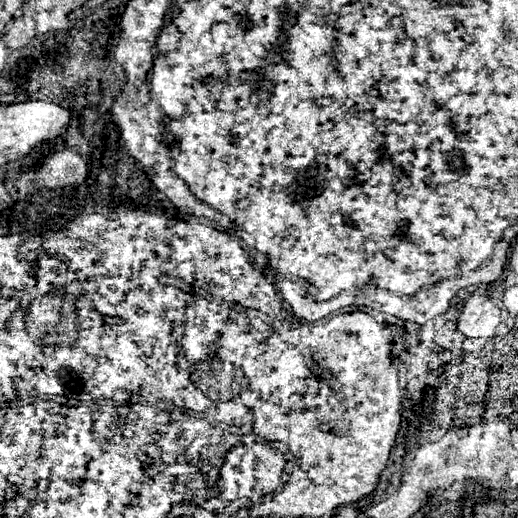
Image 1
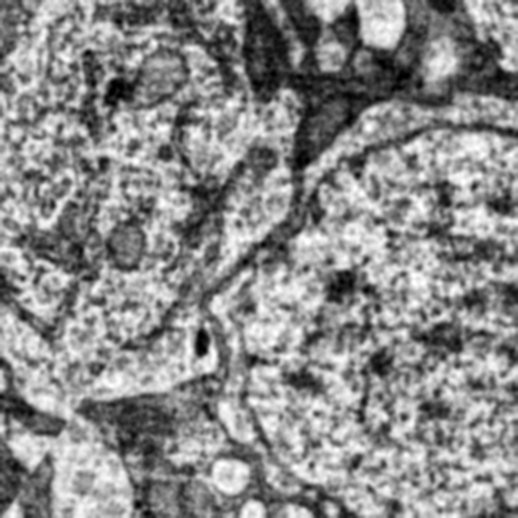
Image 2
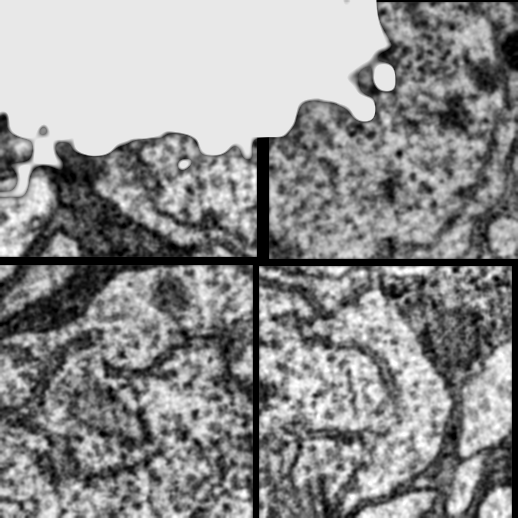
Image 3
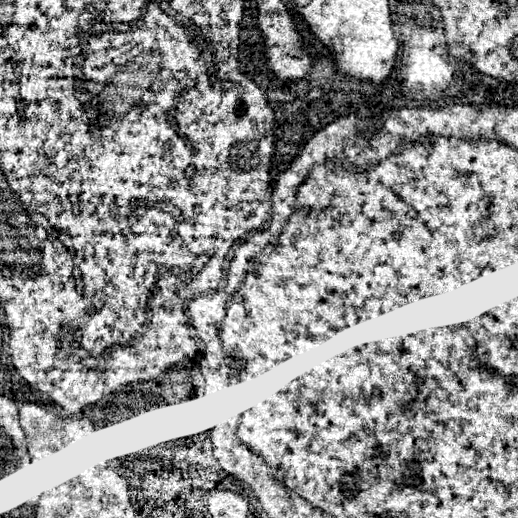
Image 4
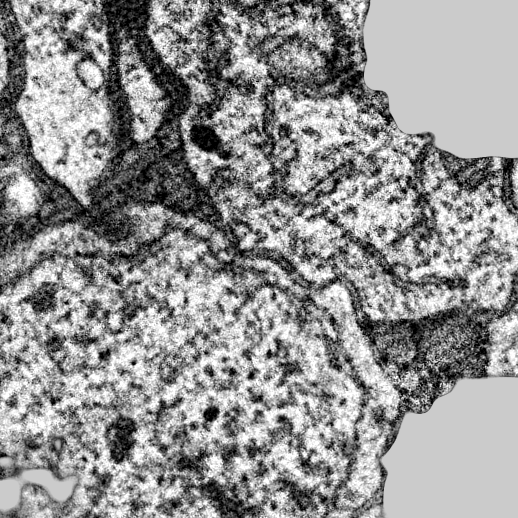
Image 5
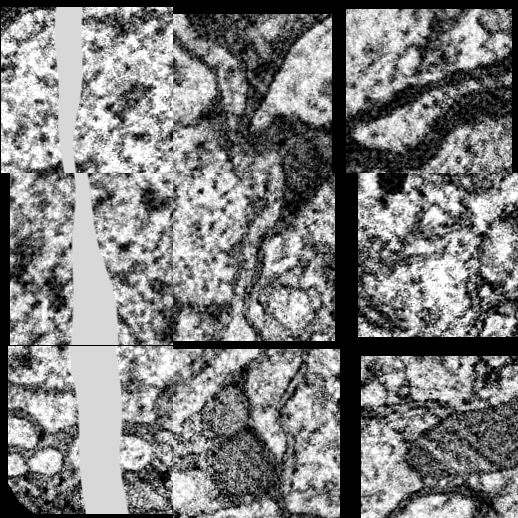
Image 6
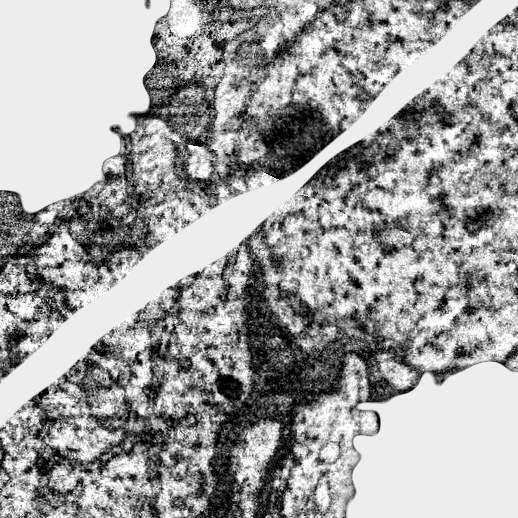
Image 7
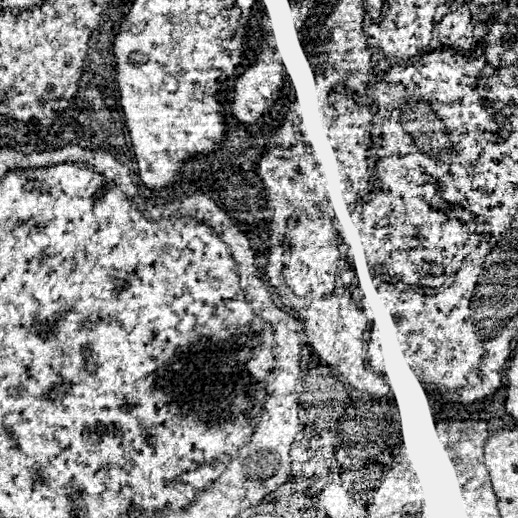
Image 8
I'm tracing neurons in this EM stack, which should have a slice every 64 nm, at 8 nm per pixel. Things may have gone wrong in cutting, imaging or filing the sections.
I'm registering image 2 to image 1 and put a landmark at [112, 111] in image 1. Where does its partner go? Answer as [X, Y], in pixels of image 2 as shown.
[401, 87]

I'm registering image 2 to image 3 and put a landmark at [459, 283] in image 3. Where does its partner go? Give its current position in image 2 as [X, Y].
[199, 443]

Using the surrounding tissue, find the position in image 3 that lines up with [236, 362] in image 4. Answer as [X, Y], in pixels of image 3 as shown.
[386, 247]

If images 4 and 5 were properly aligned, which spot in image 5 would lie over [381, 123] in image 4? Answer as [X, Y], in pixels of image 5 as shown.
[86, 220]

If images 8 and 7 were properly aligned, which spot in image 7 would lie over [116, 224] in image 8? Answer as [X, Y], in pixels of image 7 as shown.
[390, 310]

